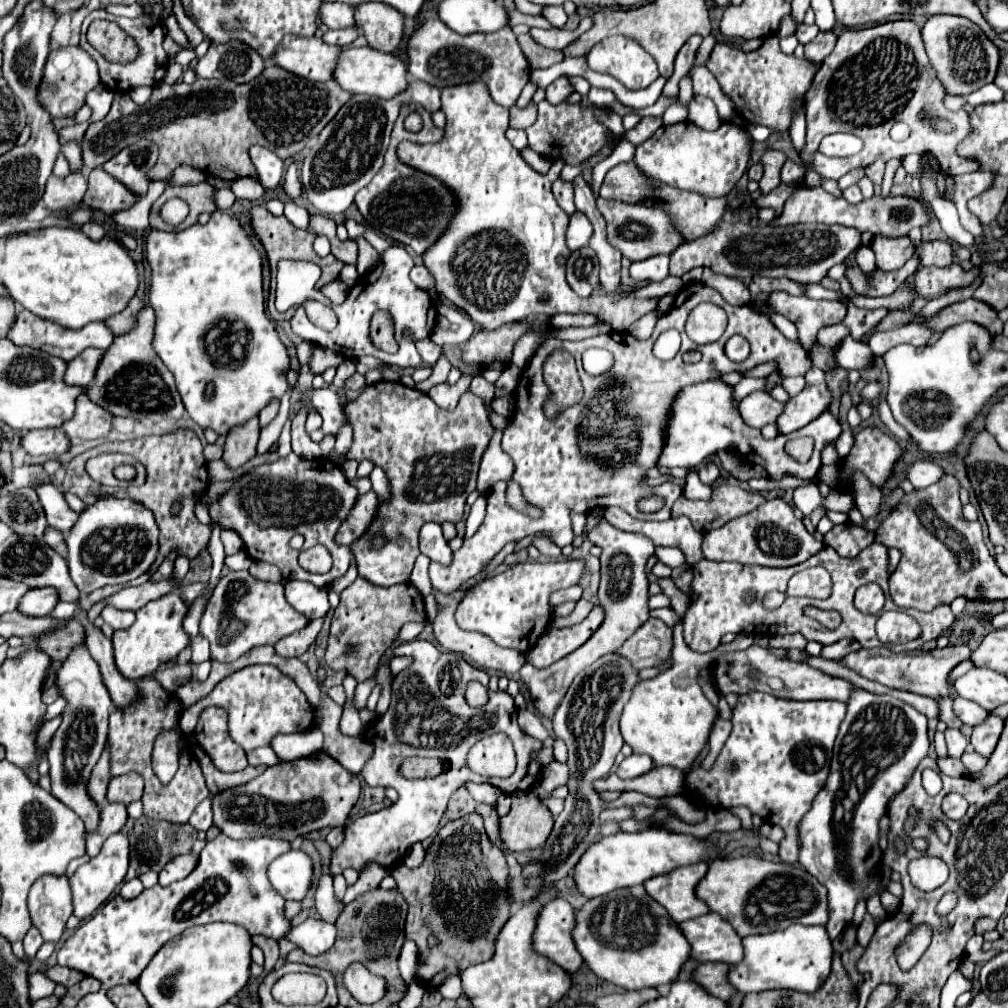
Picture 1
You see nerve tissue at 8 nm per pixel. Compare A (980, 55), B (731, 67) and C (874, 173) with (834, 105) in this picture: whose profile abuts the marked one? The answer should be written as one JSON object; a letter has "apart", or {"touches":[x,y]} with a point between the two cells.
{"A":{"touches":[930,63]},"B":{"touches":[810,83]},"C":{"touches":[874,161]}}

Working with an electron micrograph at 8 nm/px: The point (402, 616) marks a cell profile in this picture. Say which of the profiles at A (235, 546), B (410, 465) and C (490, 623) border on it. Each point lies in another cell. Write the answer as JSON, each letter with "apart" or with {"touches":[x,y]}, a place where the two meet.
{"A":"apart","B":{"touches":[381,585]},"C":"apart"}

